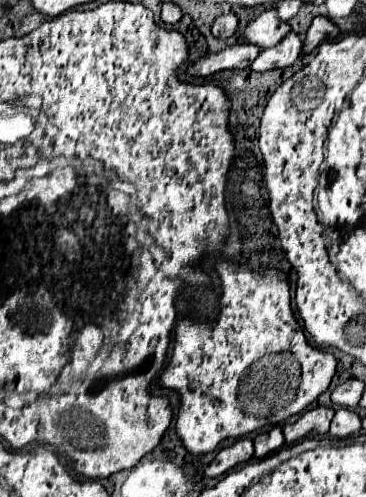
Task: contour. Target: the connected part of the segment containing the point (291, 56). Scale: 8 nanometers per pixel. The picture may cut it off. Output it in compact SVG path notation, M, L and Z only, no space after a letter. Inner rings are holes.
M291 31L279 45L263 49L259 57L251 63L251 69L263 73L263 71L287 67L301 55L301 47L303 47L303 41L299 39L297 33Z

